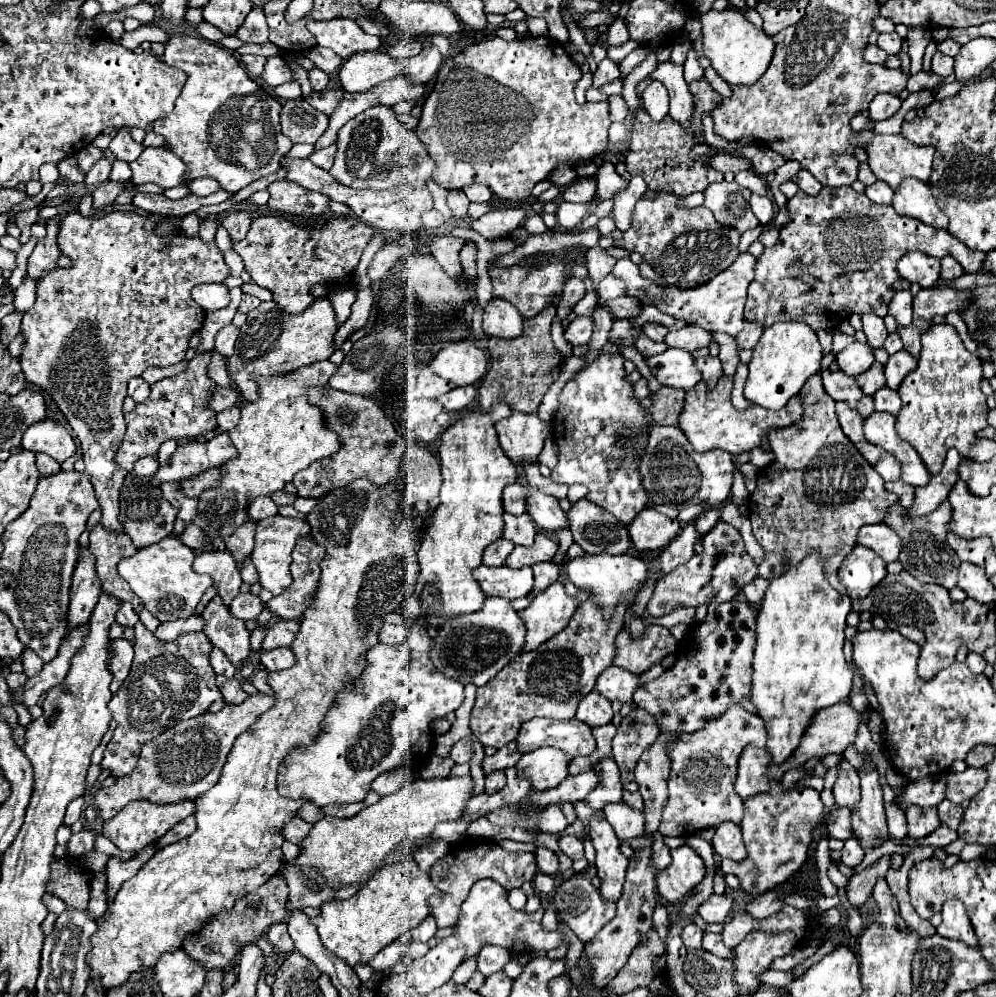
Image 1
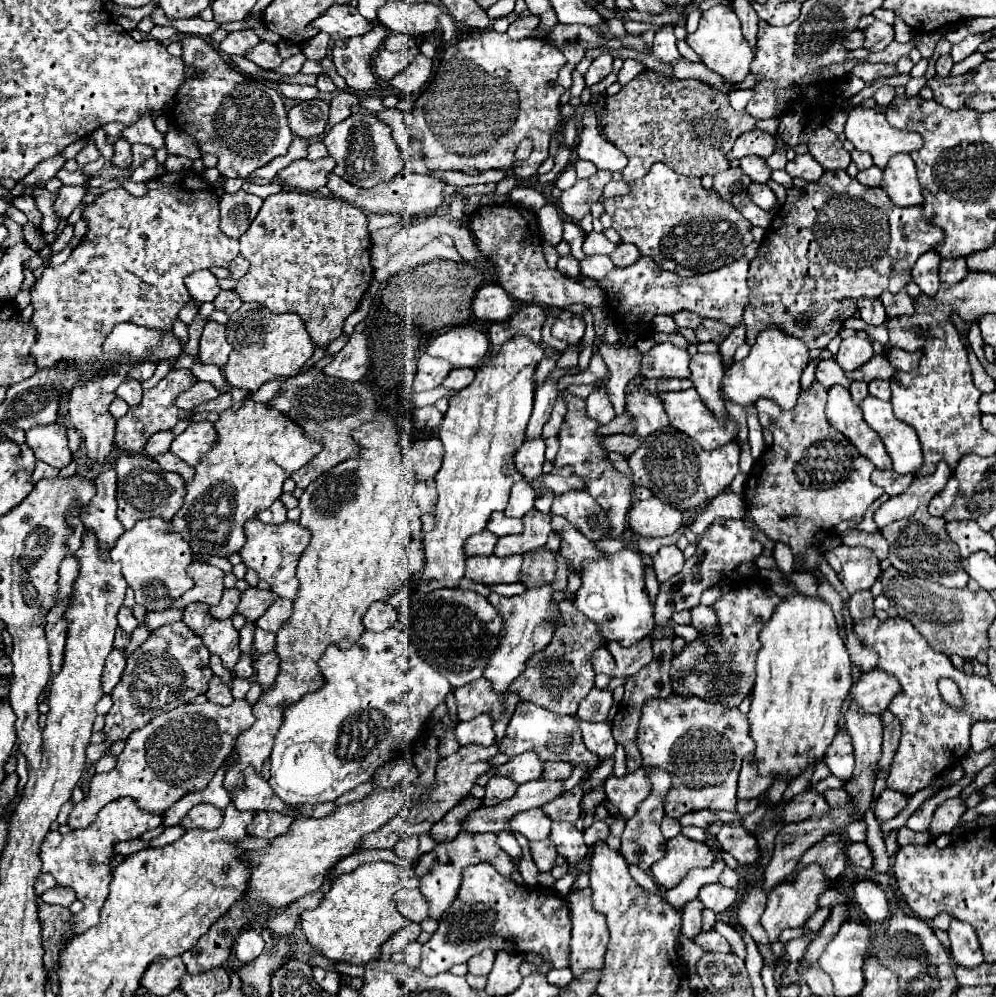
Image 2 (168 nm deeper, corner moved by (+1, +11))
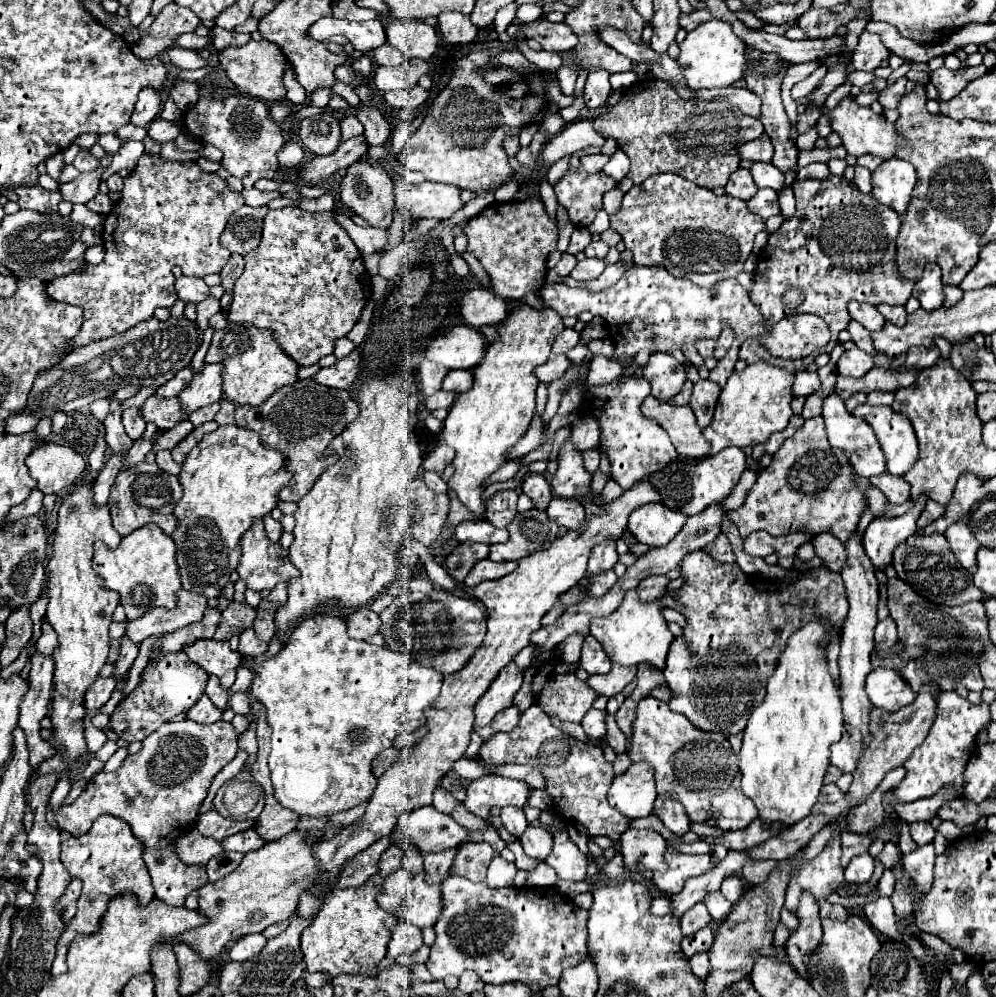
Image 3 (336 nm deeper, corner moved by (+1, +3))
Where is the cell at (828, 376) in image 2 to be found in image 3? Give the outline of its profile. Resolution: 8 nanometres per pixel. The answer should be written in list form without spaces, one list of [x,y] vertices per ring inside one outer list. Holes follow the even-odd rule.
[[[801,370],[795,374],[795,384],[793,384],[795,396],[811,396],[817,390],[821,390],[821,380],[819,380],[817,372]]]

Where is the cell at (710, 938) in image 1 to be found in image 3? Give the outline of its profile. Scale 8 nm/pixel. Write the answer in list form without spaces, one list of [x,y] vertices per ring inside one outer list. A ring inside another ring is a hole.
[[[699,952],[695,954],[691,960],[689,960],[691,968],[693,968],[693,974],[699,976],[701,980],[705,980],[705,976],[709,976],[709,970],[711,970],[711,964],[709,964],[709,952]]]

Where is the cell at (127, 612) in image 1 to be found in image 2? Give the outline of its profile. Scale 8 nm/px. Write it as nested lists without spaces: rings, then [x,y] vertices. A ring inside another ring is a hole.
[[[125,606],[119,610],[117,618],[119,618],[119,628],[121,628],[123,632],[127,632],[127,634],[131,634],[131,632],[139,626],[139,622],[137,622],[137,620],[135,620],[135,616],[131,614],[131,610],[129,610],[129,608],[125,608]]]

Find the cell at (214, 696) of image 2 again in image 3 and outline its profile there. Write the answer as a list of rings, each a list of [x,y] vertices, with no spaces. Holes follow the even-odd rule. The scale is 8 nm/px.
[[[201,696],[199,702],[187,712],[187,718],[191,720],[197,720],[199,724],[213,724],[217,720],[221,720],[223,716],[223,710],[221,708],[215,708],[215,704],[209,700],[209,696]]]

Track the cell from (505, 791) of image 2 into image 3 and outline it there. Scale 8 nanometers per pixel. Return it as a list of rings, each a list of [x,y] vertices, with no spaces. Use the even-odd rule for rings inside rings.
[[[503,806],[499,816],[501,816],[501,820],[503,820],[505,830],[511,832],[515,838],[519,838],[521,832],[527,828],[527,820],[525,820],[523,808],[517,808],[517,806]]]

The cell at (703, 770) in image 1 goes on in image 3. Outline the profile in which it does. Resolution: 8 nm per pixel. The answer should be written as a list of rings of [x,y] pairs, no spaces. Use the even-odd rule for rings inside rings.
[[[653,696],[639,702],[629,758],[633,762],[645,760],[653,766],[657,794],[681,802],[691,822],[705,822],[709,818],[711,798],[725,792],[739,772],[739,758],[723,734],[705,732],[689,724],[685,714],[673,712],[667,702]]]

